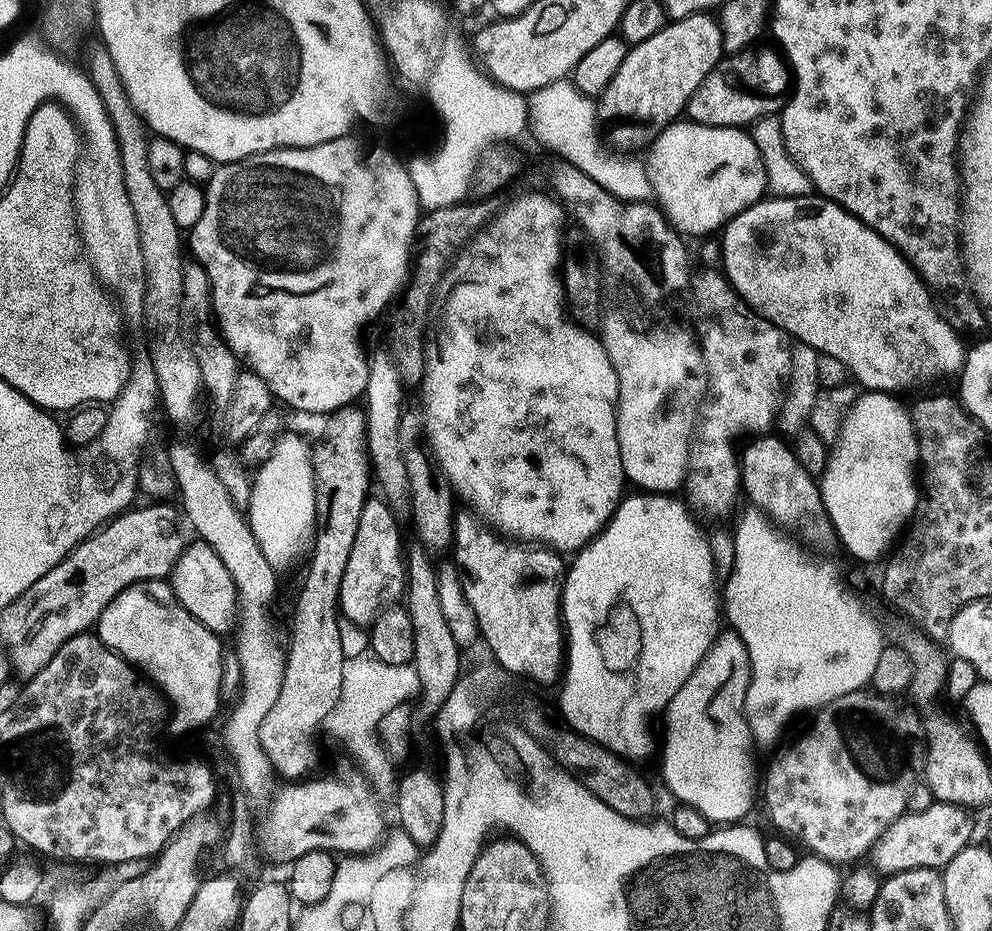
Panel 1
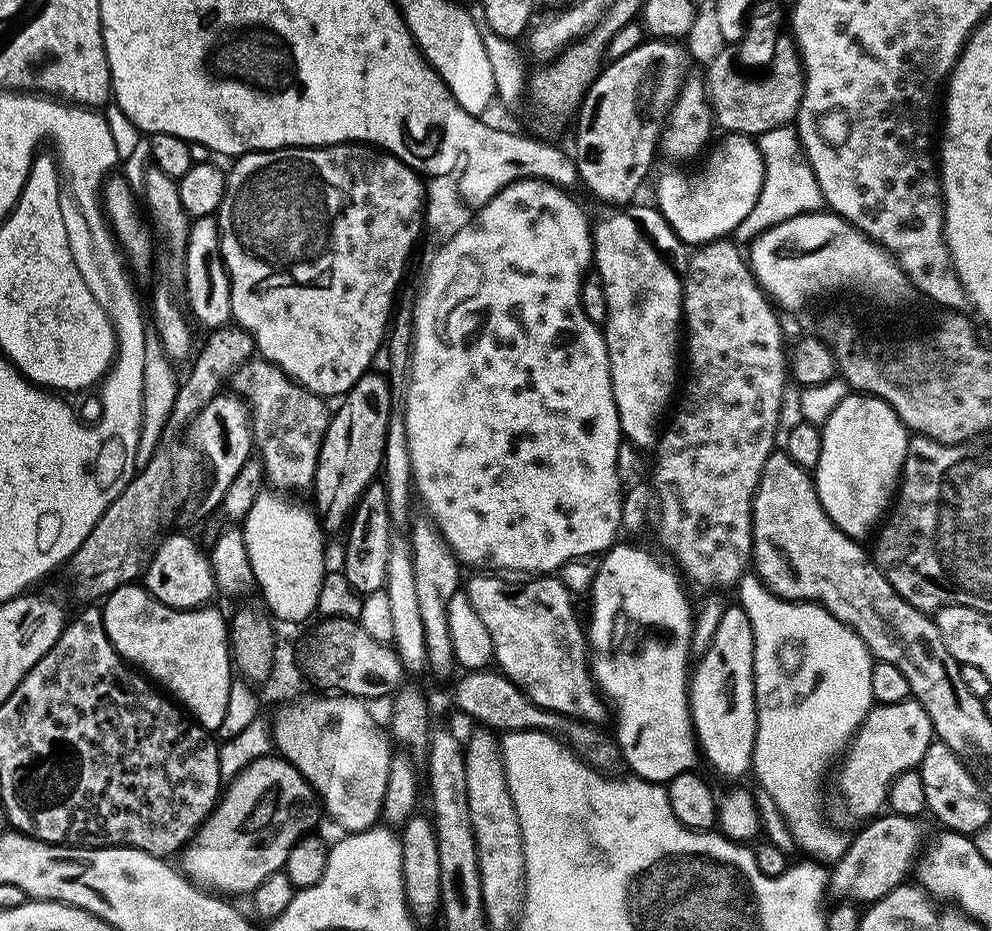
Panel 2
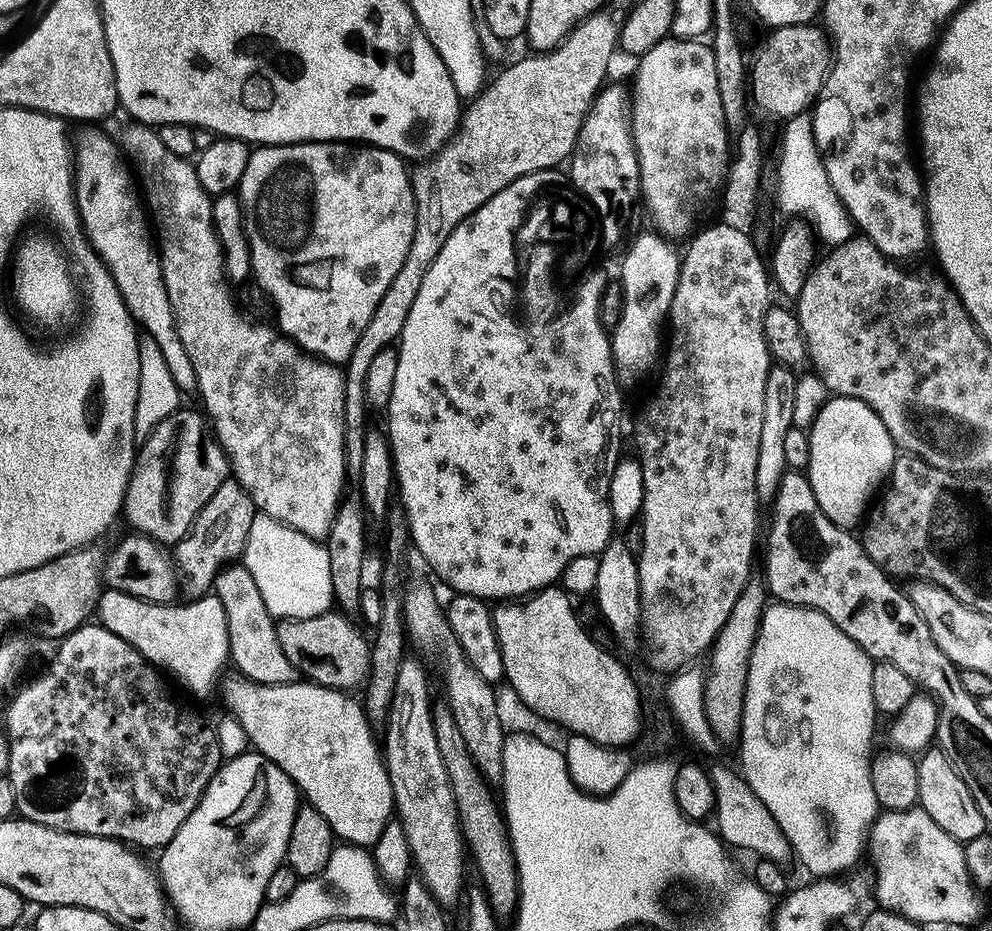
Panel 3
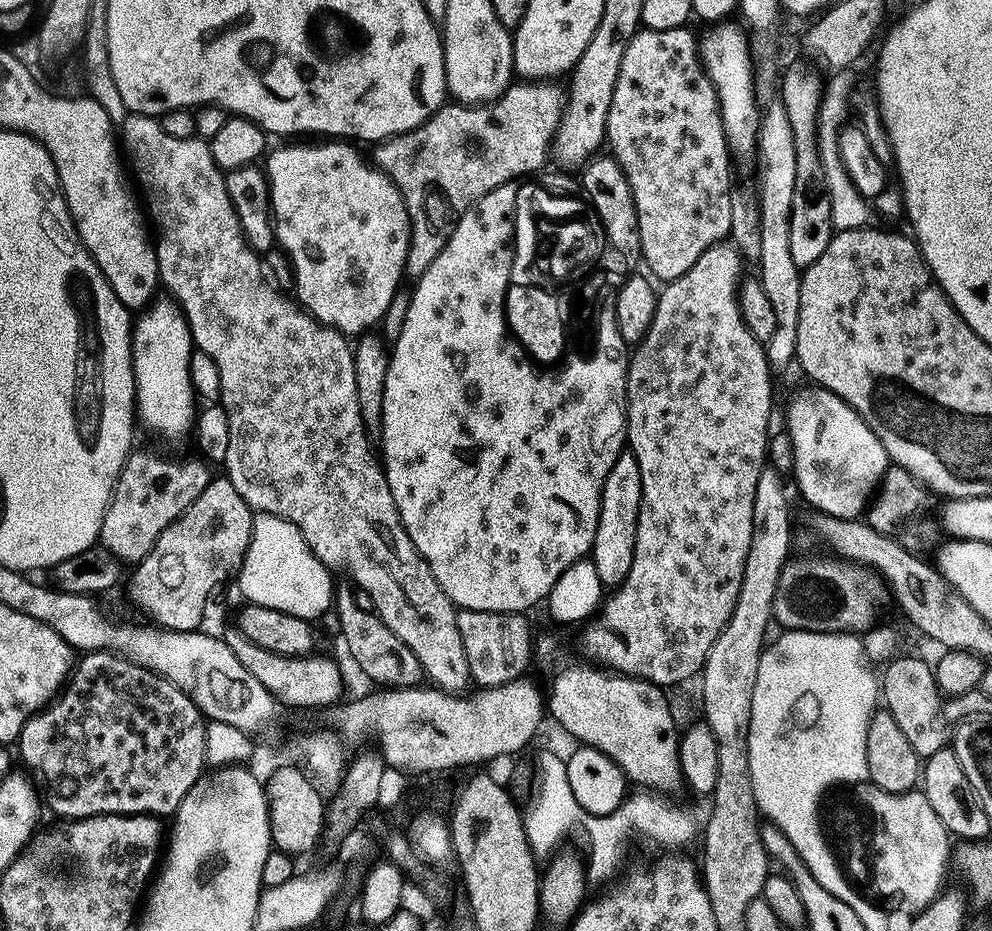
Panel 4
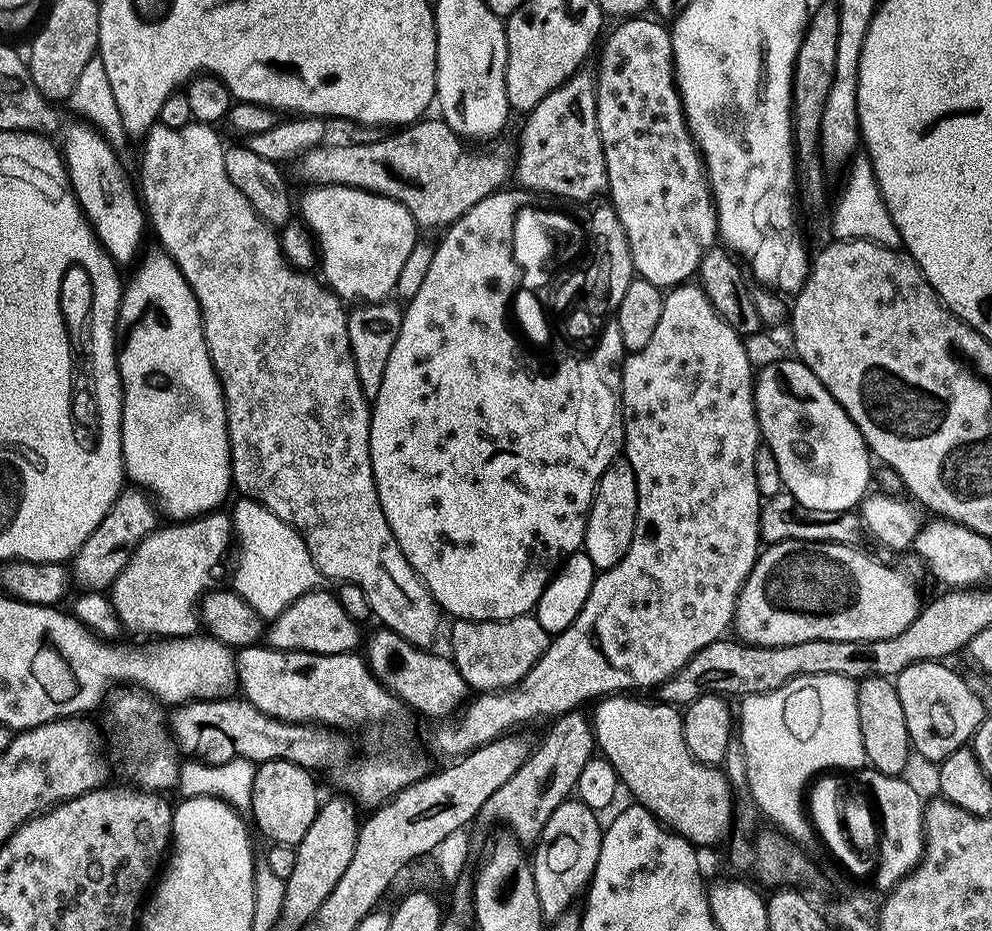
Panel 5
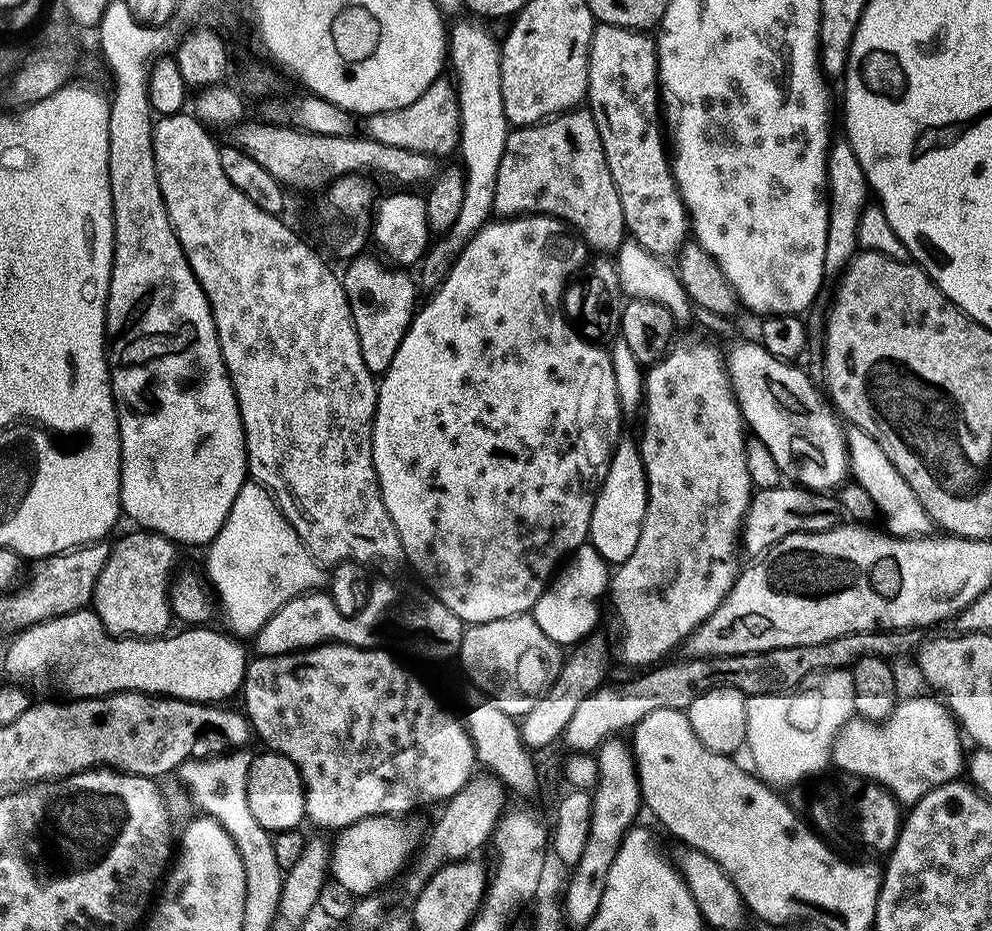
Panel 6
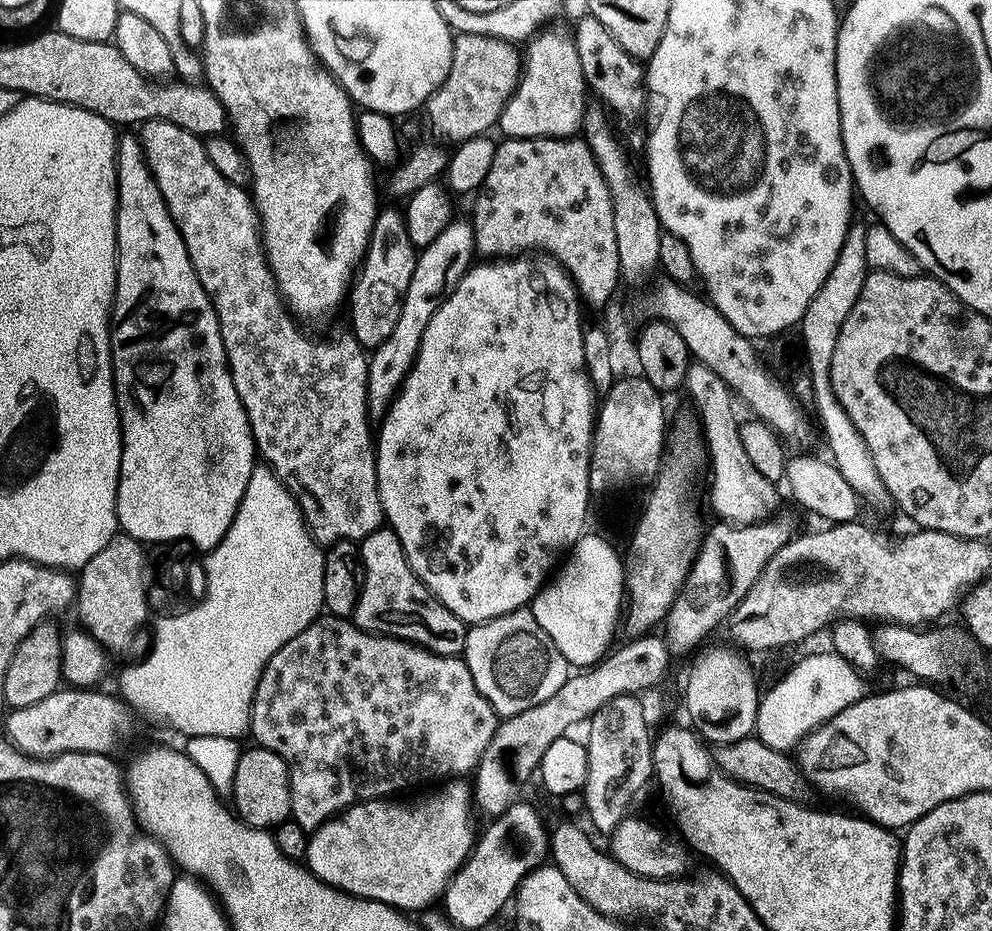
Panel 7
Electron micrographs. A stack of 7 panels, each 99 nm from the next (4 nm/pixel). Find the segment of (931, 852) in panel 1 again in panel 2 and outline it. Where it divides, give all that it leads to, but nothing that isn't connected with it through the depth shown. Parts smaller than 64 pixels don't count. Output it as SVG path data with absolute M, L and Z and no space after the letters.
M884 815L869 819L861 827L865 828L851 837L842 858L831 865L830 892L841 901L867 906L909 879L925 843L924 828L915 816Z

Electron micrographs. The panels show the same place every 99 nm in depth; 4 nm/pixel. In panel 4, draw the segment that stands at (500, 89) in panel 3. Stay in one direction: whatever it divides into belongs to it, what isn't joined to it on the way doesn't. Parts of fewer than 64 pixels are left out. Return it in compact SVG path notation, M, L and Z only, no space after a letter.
M513 82L499 98L491 104L462 104L446 102L429 120L422 122L414 130L381 140L370 152L371 163L381 172L387 172L394 186L402 194L408 211L408 221L412 224L412 243L406 250L405 273L418 278L430 270L434 258L442 254L442 246L450 238L454 226L490 190L511 180L527 177L541 171L544 163L549 163L552 139L556 137L556 127L564 113L566 92L556 82Z

